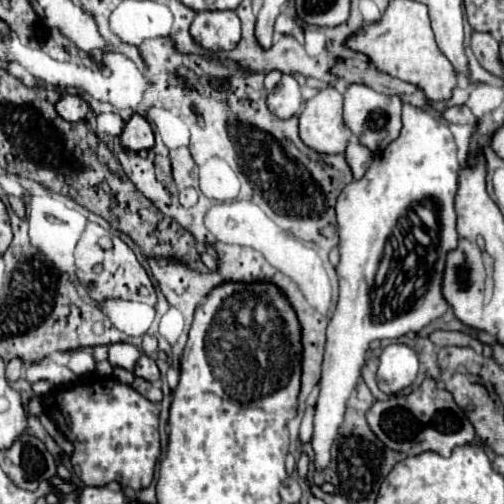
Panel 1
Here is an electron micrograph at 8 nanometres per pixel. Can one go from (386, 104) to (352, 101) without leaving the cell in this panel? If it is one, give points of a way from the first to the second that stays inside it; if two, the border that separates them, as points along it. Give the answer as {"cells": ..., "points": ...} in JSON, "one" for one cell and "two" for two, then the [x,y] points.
{"cells":"one","points":[[369,99]]}

